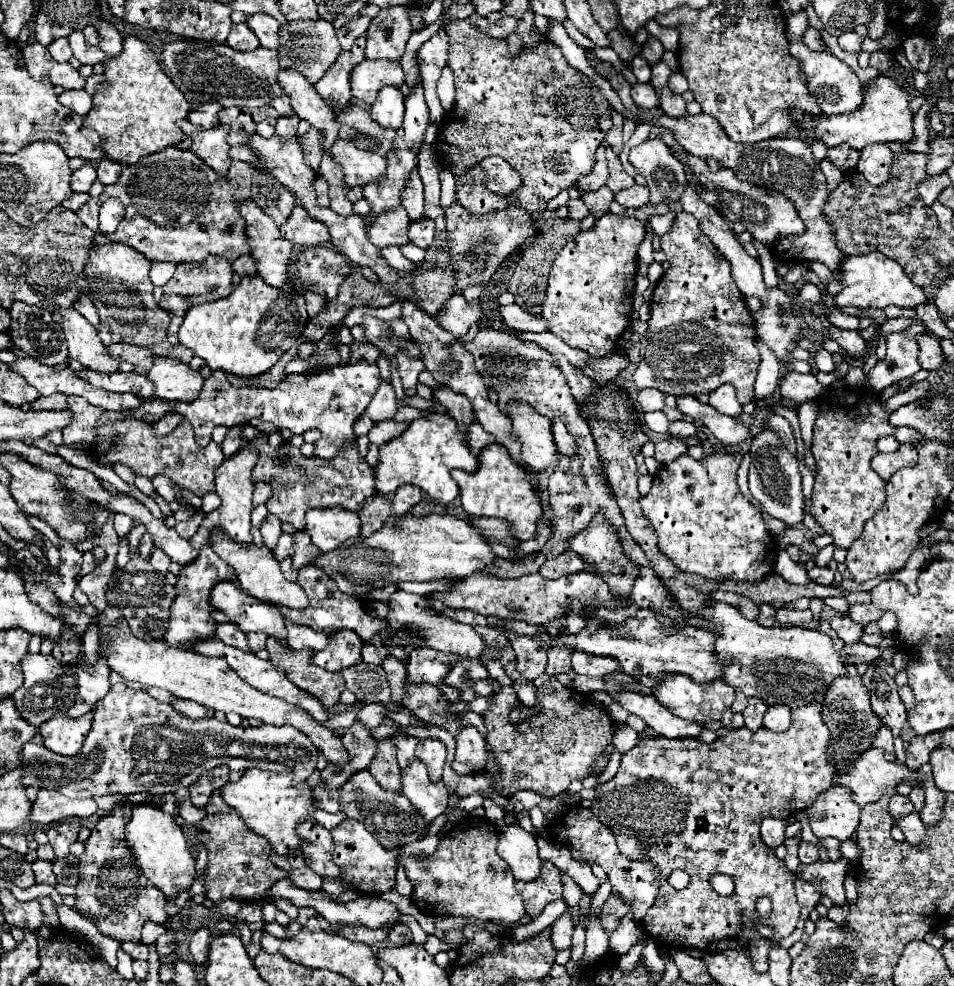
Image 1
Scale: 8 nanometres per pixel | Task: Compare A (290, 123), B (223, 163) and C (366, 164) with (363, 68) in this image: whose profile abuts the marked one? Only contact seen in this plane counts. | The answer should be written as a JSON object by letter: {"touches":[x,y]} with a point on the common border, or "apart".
{"A":"apart","B":"apart","C":"apart"}

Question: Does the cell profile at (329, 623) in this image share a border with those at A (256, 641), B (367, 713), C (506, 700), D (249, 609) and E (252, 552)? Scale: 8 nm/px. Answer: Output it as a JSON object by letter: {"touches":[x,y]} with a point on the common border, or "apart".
{"A":"apart","B":"apart","C":"apart","D":{"touches":[279,611]},"E":{"touches":[296,608]}}

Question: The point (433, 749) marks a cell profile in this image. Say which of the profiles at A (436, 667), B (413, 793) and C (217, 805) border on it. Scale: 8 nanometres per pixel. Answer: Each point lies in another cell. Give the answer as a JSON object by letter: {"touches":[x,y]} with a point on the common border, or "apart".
{"A":"apart","B":{"touches":[427,770]},"C":"apart"}

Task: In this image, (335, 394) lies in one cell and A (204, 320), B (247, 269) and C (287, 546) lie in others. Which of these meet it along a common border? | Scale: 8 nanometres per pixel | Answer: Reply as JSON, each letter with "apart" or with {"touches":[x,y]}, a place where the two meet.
{"A":{"touches":[221,370]},"B":"apart","C":"apart"}

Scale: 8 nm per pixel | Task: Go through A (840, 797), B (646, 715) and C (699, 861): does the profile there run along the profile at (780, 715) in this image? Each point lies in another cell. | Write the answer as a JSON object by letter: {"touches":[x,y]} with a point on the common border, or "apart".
{"A":"apart","B":"apart","C":{"touches":[782,730]}}

